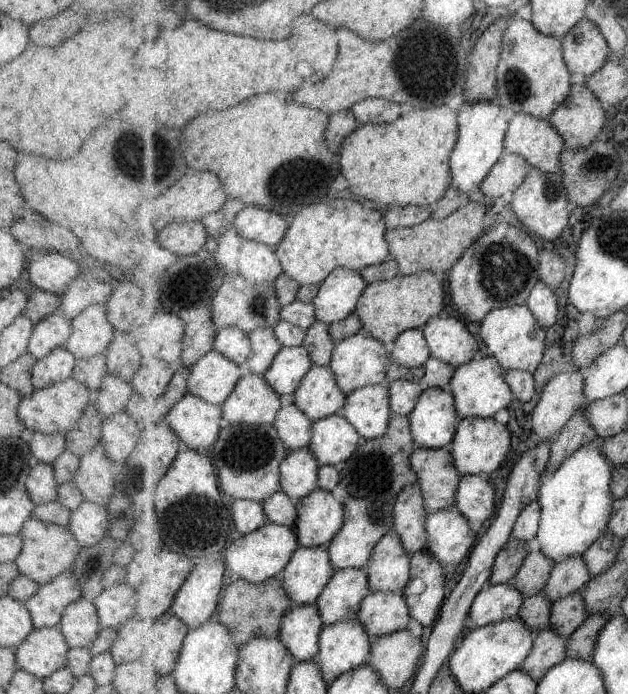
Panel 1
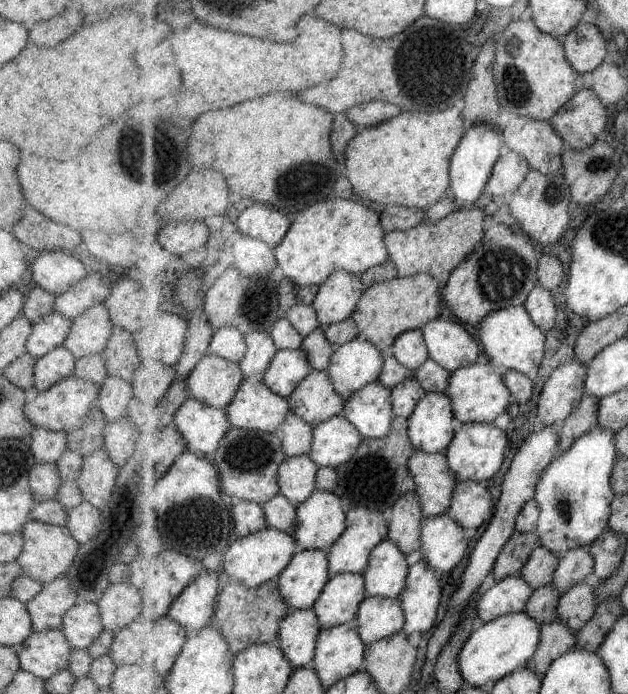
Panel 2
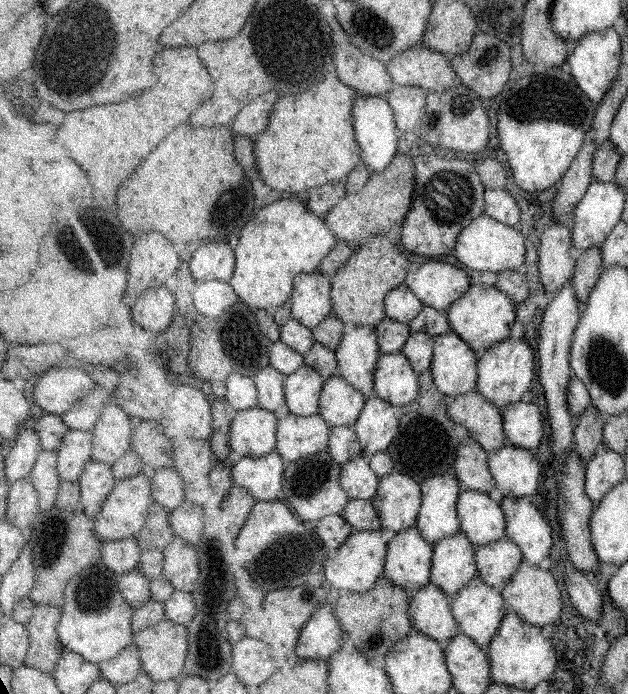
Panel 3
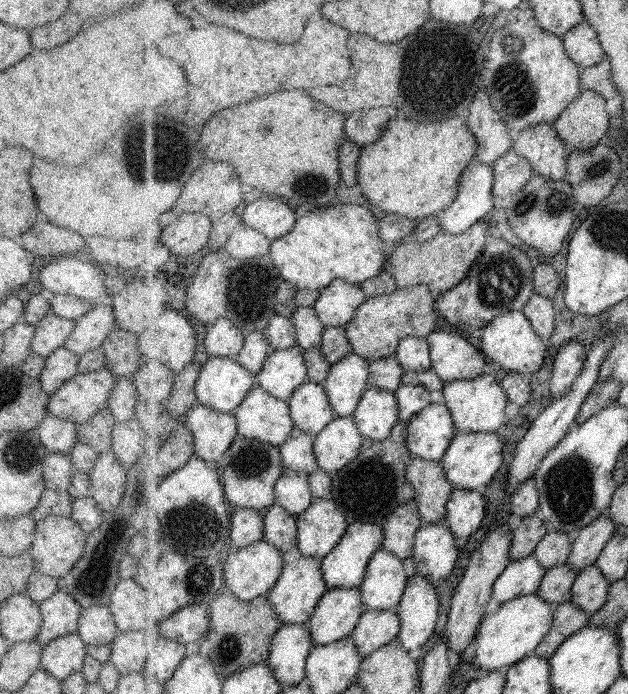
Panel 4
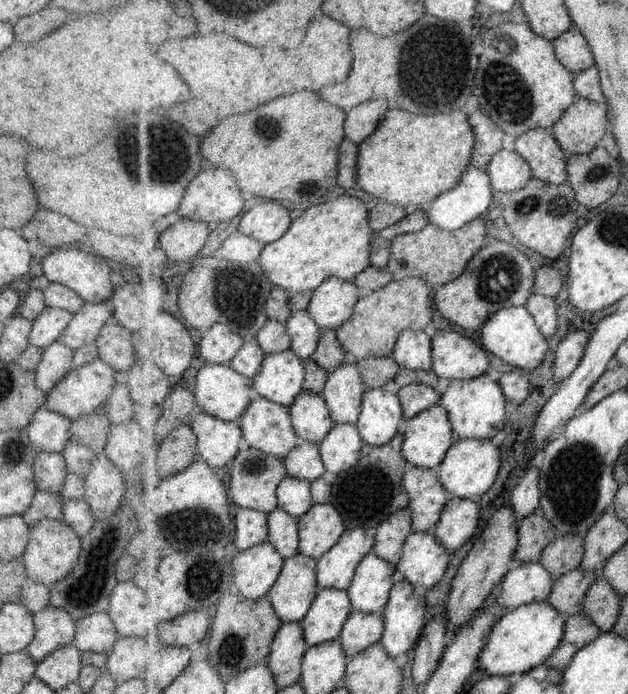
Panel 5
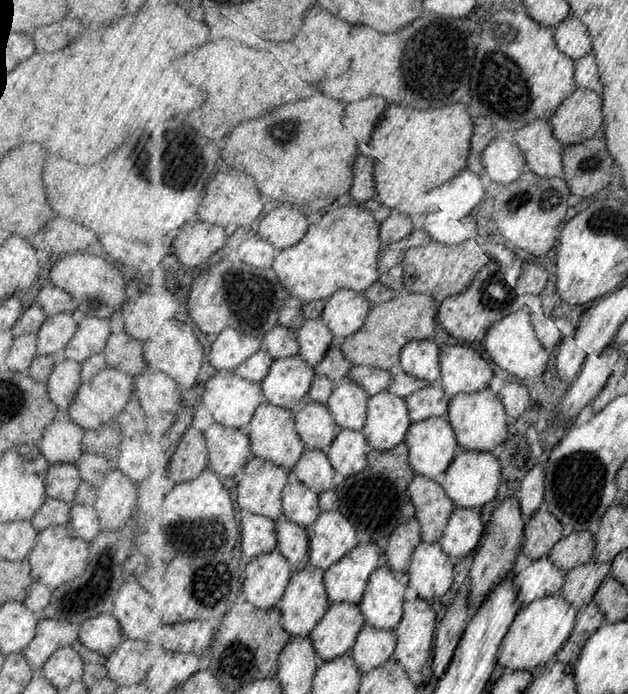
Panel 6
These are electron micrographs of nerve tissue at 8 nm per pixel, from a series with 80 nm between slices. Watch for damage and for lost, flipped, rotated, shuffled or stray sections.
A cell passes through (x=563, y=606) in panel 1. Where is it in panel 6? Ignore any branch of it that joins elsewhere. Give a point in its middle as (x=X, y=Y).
(x=616, y=601)

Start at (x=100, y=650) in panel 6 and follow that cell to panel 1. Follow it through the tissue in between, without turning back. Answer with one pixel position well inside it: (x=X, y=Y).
(x=78, y=624)

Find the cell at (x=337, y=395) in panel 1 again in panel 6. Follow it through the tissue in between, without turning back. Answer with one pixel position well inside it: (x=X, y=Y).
(x=317, y=425)

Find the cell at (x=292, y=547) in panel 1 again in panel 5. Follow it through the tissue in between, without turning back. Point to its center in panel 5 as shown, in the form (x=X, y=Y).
(x=257, y=569)

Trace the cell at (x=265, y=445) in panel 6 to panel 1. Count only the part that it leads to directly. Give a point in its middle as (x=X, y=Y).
(x=256, y=402)

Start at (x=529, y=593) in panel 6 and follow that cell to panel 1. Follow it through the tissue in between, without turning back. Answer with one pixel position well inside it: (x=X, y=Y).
(x=498, y=603)

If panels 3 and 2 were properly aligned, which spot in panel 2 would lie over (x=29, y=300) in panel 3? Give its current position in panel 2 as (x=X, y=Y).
(x=67, y=176)

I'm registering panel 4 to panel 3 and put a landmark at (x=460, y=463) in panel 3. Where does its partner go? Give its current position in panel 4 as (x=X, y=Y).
(x=396, y=516)

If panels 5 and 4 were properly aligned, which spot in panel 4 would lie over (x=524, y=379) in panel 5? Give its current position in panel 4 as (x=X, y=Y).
(x=523, y=383)

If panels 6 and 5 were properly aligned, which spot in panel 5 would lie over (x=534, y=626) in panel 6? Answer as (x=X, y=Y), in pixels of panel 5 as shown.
(x=527, y=627)

